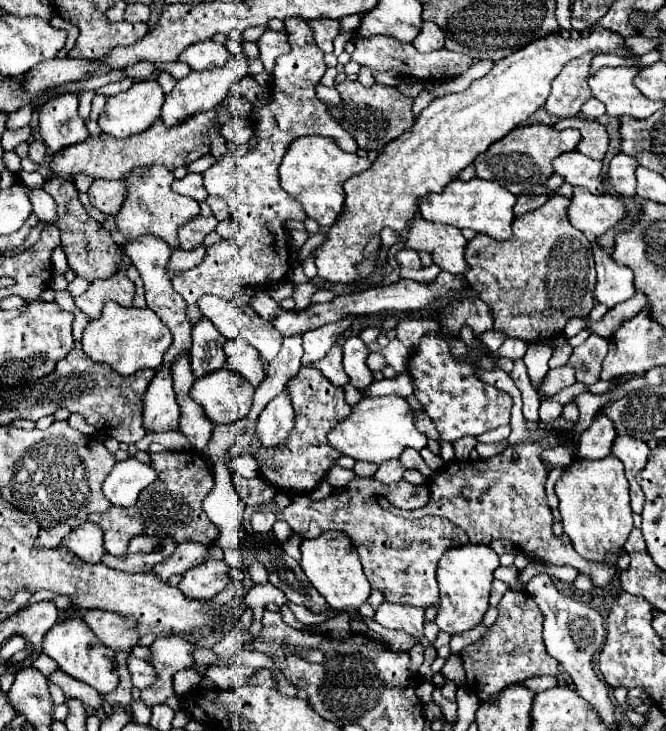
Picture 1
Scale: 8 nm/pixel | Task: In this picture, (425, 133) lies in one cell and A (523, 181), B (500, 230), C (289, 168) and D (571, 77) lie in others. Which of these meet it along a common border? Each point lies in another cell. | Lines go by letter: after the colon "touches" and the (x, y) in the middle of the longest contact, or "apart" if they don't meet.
A: touches (496, 141)
B: touches (431, 192)
C: touches (345, 193)
D: touches (562, 72)

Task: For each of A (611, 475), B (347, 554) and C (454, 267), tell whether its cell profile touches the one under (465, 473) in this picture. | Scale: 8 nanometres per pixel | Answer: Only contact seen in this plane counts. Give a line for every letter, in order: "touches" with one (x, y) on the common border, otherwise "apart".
A: touches (582, 555)
B: apart
C: apart

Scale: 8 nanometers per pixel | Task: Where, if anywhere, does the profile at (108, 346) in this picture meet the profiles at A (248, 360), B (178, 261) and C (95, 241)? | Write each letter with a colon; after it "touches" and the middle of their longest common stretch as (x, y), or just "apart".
A: apart
B: apart
C: apart

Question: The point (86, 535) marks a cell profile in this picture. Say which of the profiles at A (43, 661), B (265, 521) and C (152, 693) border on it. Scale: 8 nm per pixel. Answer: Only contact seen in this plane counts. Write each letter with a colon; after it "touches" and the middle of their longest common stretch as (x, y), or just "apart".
A: apart
B: apart
C: apart

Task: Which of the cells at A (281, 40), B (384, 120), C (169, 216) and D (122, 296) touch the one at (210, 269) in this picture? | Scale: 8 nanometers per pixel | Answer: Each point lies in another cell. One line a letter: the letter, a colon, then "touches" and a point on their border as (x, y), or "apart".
A: touches (284, 53)
B: touches (342, 127)
C: apart
D: apart

